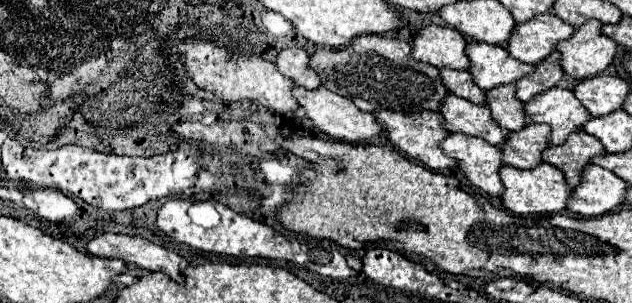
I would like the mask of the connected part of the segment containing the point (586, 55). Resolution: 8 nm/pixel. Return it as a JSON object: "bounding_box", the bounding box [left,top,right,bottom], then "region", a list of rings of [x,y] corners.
{"bounding_box":[556,20,616,80],"region":[[[592,20],[576,28],[574,34],[556,44],[560,52],[560,66],[564,74],[580,80],[590,78],[606,70],[616,58],[616,42],[600,34],[602,22]]]}

